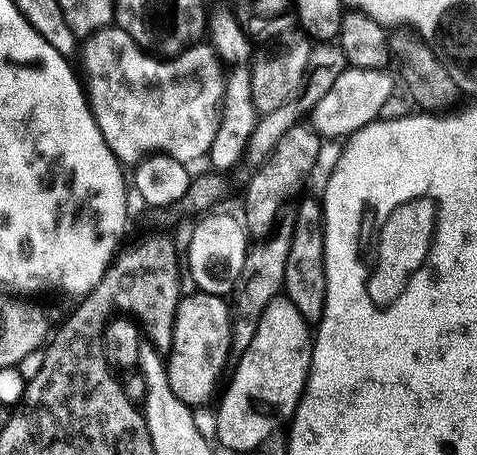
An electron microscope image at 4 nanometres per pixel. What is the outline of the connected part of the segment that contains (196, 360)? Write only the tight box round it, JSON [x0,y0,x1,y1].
[165,292,233,408]

